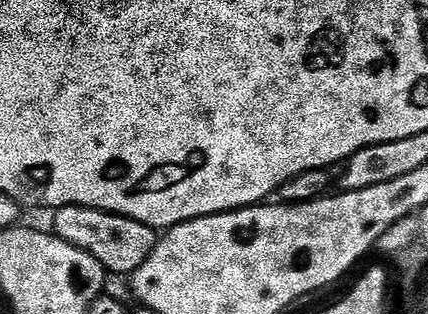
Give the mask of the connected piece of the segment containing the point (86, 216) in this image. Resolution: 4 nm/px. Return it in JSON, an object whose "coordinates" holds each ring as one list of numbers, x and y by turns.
{"coordinates":[[60,206,53,211,53,233,59,238,88,252,111,275,133,275,152,256,154,245,158,243,159,235,150,226,140,224,131,218,119,214,107,214,104,210,88,208,87,206]]}

